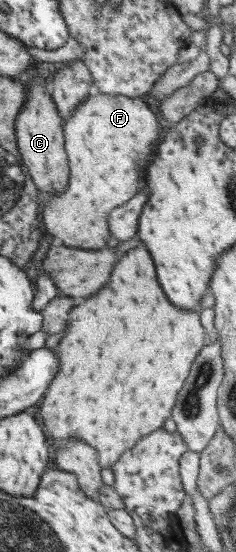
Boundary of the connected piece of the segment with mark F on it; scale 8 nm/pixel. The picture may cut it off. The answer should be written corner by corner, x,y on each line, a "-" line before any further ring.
92,92
83,103
79,103
69,117
62,119
64,151
69,168
67,187
59,195
47,195
41,209
43,232
61,239
62,245
70,248
97,250
108,247
111,234
107,230
107,215
140,190
143,171
155,156
161,133
167,127
168,124
161,121
156,111
139,98

